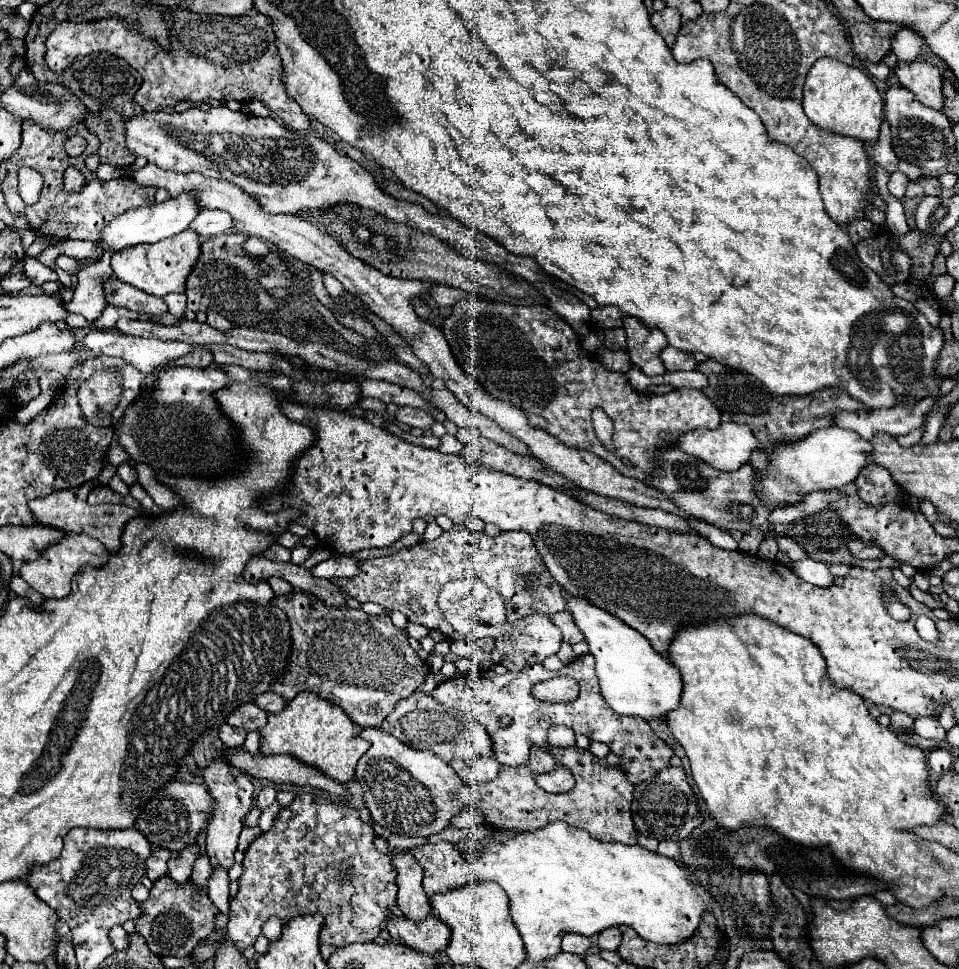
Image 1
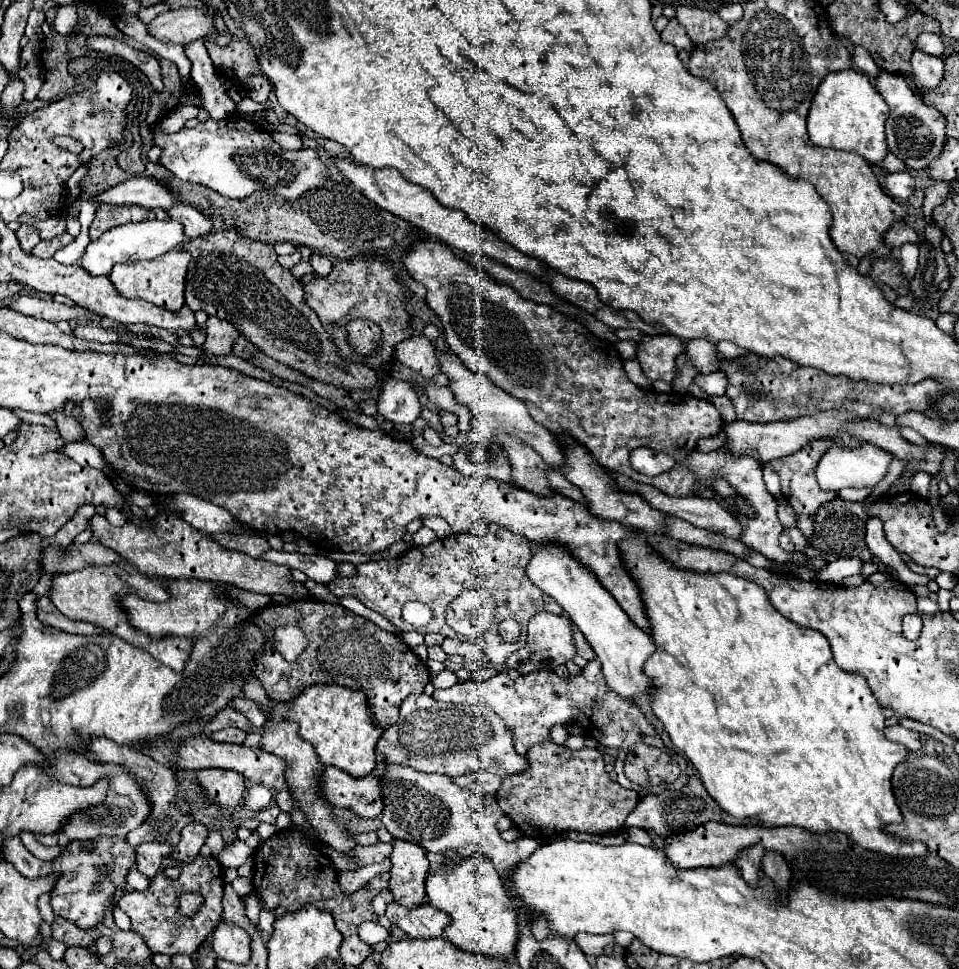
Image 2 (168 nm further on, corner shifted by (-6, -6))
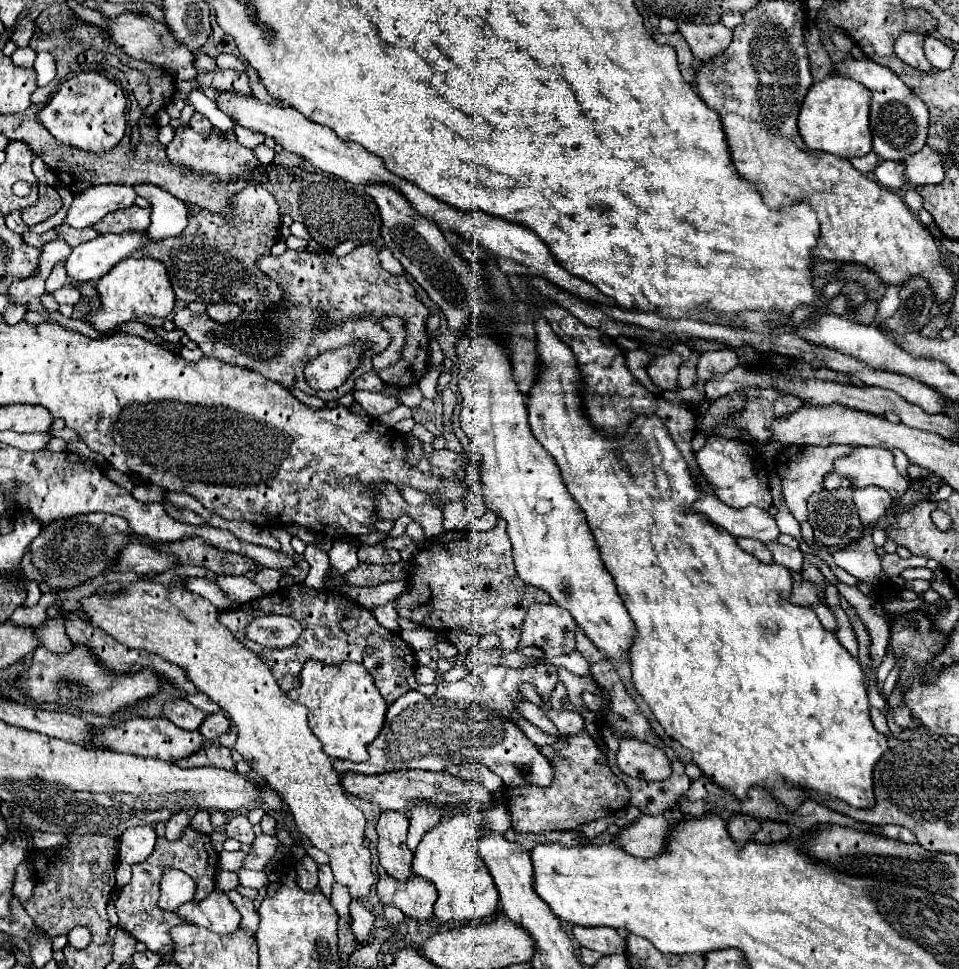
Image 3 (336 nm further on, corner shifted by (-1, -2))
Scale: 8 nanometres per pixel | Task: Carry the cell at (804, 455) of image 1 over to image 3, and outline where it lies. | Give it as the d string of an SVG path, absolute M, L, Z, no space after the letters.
M857 446L851 456L839 458L835 470L851 480L851 484L879 486L889 490L891 498L899 498L909 488L909 476L903 476L893 460L893 454L885 448Z

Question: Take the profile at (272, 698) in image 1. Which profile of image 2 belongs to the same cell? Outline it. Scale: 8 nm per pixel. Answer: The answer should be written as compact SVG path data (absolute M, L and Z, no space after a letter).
M234 698L234 702L230 706L240 710L246 718L250 718L250 722L256 730L260 730L266 724L266 714L264 714L262 706L258 706L256 702L250 702L250 698Z

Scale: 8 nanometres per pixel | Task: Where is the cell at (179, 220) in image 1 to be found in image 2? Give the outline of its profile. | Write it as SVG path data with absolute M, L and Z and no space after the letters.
M166 218L166 220L146 220L146 222L132 222L132 224L122 224L116 228L106 230L98 240L90 242L84 256L80 258L80 264L84 270L88 270L94 276L100 274L110 274L112 266L118 262L134 262L134 260L150 260L158 258L170 250L176 250L182 242L186 240L182 224L178 220Z

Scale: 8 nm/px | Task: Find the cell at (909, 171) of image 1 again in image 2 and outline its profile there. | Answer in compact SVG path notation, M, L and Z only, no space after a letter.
M888 154L884 160L886 160L886 162L882 164L882 168L886 168L887 173L904 172L908 170L906 164L904 164L900 158L896 158L894 154Z

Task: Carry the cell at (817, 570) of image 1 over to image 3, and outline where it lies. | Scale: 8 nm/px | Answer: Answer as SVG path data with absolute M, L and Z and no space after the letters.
M869 526L863 528L863 536L857 542L851 542L849 548L837 548L833 552L833 560L839 568L847 570L861 582L879 584L885 582L885 570L881 566L881 556L875 552L877 546L871 540Z

